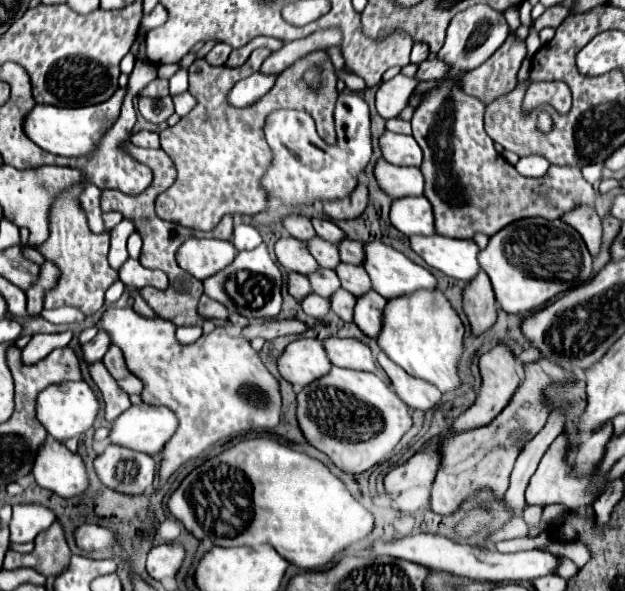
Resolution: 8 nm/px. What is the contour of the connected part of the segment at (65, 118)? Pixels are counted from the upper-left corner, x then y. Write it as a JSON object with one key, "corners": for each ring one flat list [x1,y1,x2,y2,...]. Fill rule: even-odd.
{"corners":[[120,88,110,100,84,108,58,108,50,104,38,104,36,110,28,114,28,120,24,122,24,132,28,134,28,138,32,138,32,142,36,142,46,152,70,158,90,156,94,150,98,150,98,144,106,130,112,128,112,124,118,120,124,94,126,90]]}

